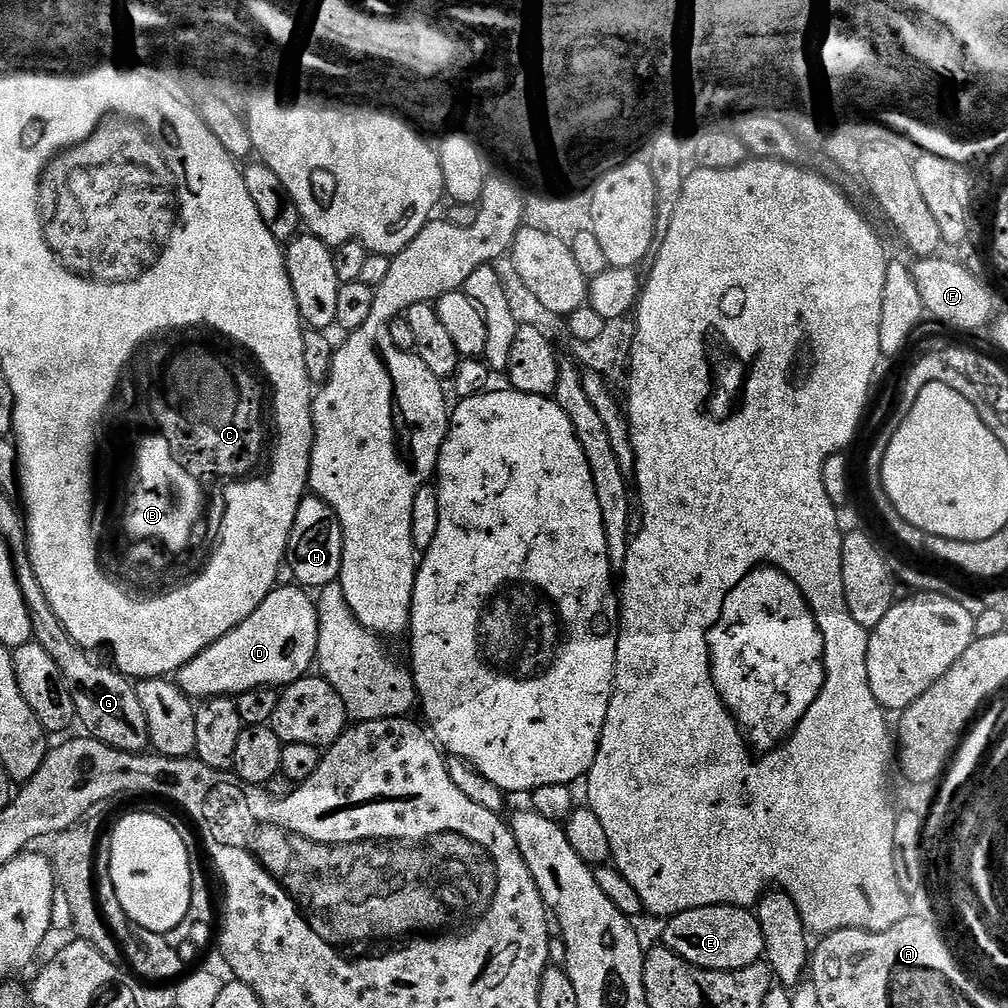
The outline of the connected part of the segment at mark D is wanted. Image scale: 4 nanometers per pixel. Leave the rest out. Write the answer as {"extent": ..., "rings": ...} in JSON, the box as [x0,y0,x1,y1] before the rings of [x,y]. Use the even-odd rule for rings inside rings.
{"extent":[174,586,318,702],"rings":[[[299,586],[273,588],[270,595],[230,634],[218,638],[198,658],[174,674],[174,682],[193,702],[216,696],[235,698],[255,688],[283,689],[309,675],[317,663],[318,614],[316,601]],[[309,596],[309,597],[308,597]]]}

